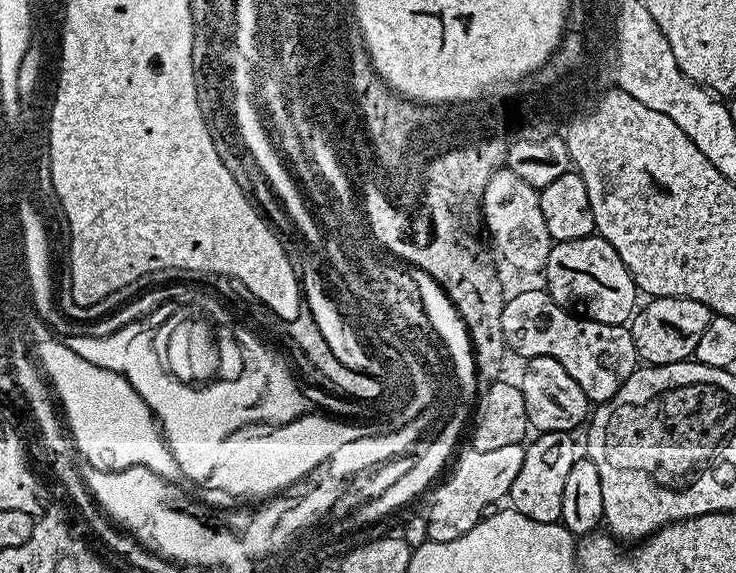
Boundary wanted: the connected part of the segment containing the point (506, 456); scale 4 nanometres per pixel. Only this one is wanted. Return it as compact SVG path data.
M523 443L501 446L498 450L478 450L471 446L465 448L460 457L455 457L451 465L452 473L444 481L441 479L430 492L432 501L428 504L426 517L428 539L434 542L454 542L454 538L462 538L466 530L479 522L481 509L485 505L501 503L511 493L514 478L518 478L518 470L522 468Z

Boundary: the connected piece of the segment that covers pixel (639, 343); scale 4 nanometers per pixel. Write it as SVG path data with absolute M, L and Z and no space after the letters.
M662 296L649 299L648 304L644 305L633 315L629 332L634 338L634 346L637 357L647 365L672 365L676 361L689 359L696 351L698 340L702 338L702 333L706 326L712 321L713 313L702 302L694 299L678 298L677 296Z

